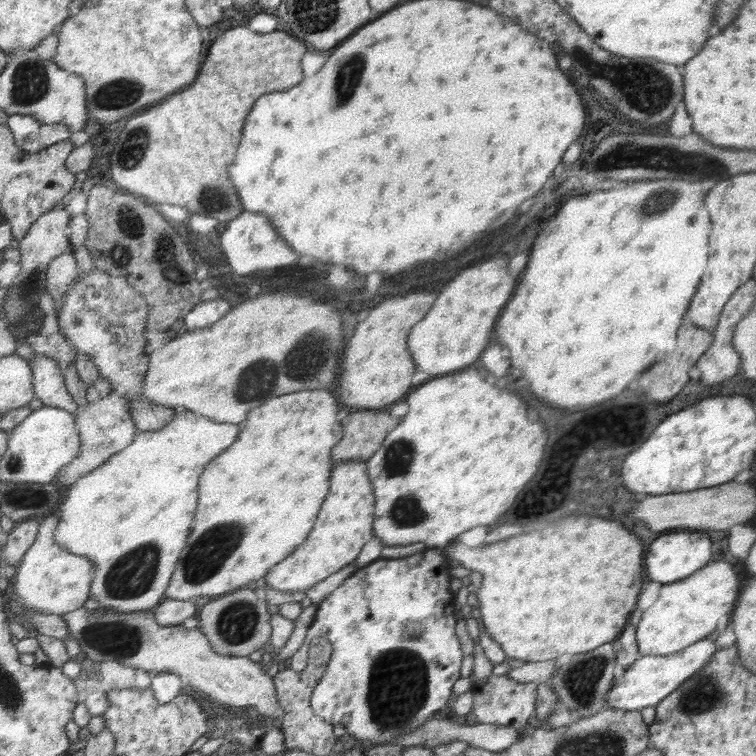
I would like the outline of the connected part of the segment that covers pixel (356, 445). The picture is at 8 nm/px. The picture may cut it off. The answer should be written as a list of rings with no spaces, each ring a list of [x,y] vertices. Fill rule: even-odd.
[[[353,410],[344,425],[344,442],[336,446],[336,462],[367,461],[384,444],[387,434],[401,421],[386,410]]]

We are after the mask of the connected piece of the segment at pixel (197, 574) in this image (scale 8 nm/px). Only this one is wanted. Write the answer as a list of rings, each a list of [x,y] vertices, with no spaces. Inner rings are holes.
[[[304,390],[300,394],[284,394],[284,396],[276,396],[270,402],[262,404],[260,408],[252,410],[252,414],[248,414],[248,426],[240,432],[240,438],[236,440],[236,446],[230,446],[224,454],[220,454],[220,458],[216,458],[216,462],[212,462],[212,466],[208,466],[208,470],[204,469],[204,478],[199,478],[199,497],[200,510],[196,510],[196,530],[192,530],[191,536],[187,538],[185,547],[180,552],[178,563],[173,570],[171,581],[166,589],[166,596],[169,599],[176,600],[195,600],[192,596],[222,596],[226,592],[235,591],[236,588],[248,584],[250,580],[258,580],[280,562],[283,562],[294,550],[296,550],[311,533],[318,520],[318,510],[328,494],[330,488],[330,470],[334,468],[330,454],[332,448],[342,438],[342,428],[336,422],[336,414],[338,414],[338,402],[336,398],[328,392],[328,390]]]

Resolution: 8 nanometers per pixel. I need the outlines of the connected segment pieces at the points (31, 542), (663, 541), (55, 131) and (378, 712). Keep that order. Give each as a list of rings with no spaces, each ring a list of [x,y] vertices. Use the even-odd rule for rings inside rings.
[[[30,519],[17,524],[9,534],[8,544],[3,548],[3,560],[18,568],[35,545],[41,531],[41,523],[40,519]]]
[[[672,532],[672,534],[662,534],[658,536],[648,552],[648,578],[652,582],[676,582],[682,578],[690,577],[702,569],[704,564],[708,564],[712,556],[710,550],[710,538],[704,532]]]
[[[11,115],[7,125],[24,150],[31,153],[50,149],[59,142],[69,141],[75,130],[60,123],[46,124],[30,115]]]
[[[426,548],[424,552],[412,554],[412,556],[406,558],[398,558],[397,560],[380,559],[371,562],[368,566],[353,572],[342,585],[317,605],[314,620],[308,627],[302,646],[295,655],[291,656],[289,668],[296,672],[302,672],[306,668],[311,642],[315,638],[326,638],[331,642],[333,652],[328,661],[328,670],[325,670],[322,678],[316,683],[311,696],[312,710],[326,722],[331,722],[333,725],[342,724],[354,738],[367,742],[370,740],[373,745],[378,745],[379,743],[395,741],[395,738],[403,737],[405,734],[412,733],[412,731],[420,728],[420,726],[424,726],[426,722],[432,720],[432,714],[436,714],[444,704],[448,704],[448,698],[452,696],[452,686],[461,675],[460,662],[463,662],[463,649],[458,635],[454,632],[458,620],[454,616],[454,602],[452,602],[454,596],[450,592],[450,574],[448,574],[450,562],[443,552],[444,550],[441,550],[441,548]]]

